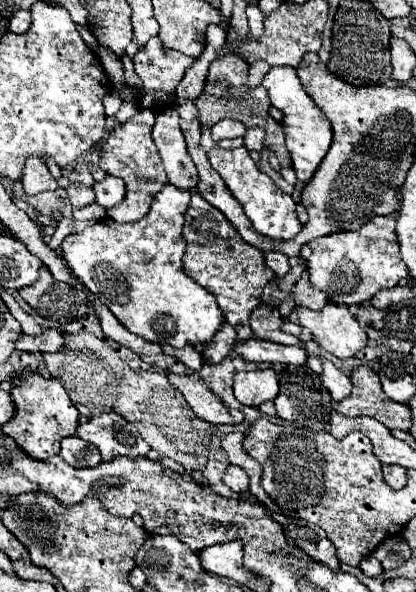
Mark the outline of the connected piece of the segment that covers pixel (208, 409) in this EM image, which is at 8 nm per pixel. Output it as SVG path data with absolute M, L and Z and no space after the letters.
M168 375L170 385L174 385L186 399L186 403L190 405L190 409L204 421L208 423L234 423L234 419L228 413L228 407L210 391L208 383L200 377L194 375Z

